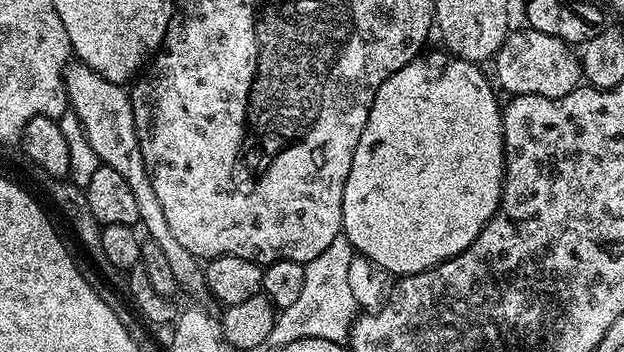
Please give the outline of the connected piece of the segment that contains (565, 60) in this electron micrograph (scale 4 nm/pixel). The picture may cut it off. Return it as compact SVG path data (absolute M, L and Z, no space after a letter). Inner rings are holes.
M527 27L521 33L509 32L508 38L502 43L494 58L496 65L495 80L500 80L499 88L505 89L508 95L542 95L543 97L561 97L578 88L582 81L582 70L573 46L562 39L554 39L554 35L542 35L542 31L534 31Z

